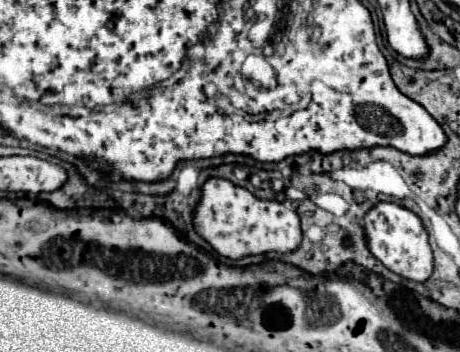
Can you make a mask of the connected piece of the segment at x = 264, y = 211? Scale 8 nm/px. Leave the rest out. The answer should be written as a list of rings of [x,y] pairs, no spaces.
[[[208,179],[202,187],[202,199],[194,213],[194,227],[220,255],[242,259],[270,251],[290,253],[300,247],[300,219],[280,201],[256,199],[250,191],[232,185],[226,179]]]

